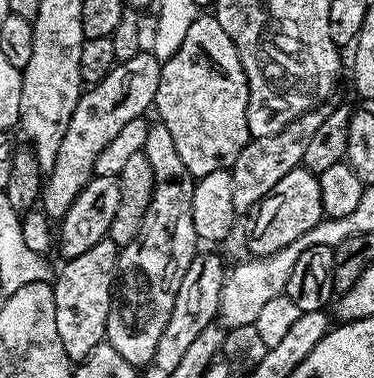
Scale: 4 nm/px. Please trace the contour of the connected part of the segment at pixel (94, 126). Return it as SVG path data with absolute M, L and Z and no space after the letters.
M142 51L126 62L118 61L98 85L82 92L75 115L71 115L71 123L67 123L59 155L41 187L39 201L48 218L60 219L71 203L75 203L79 191L83 191L83 187L87 187L89 180L95 176L94 159L103 147L107 147L107 143L111 143L111 139L115 139L115 135L119 135L119 131L123 131L123 123L131 123L131 119L145 117L150 112L159 87L161 66L162 62L152 51Z

